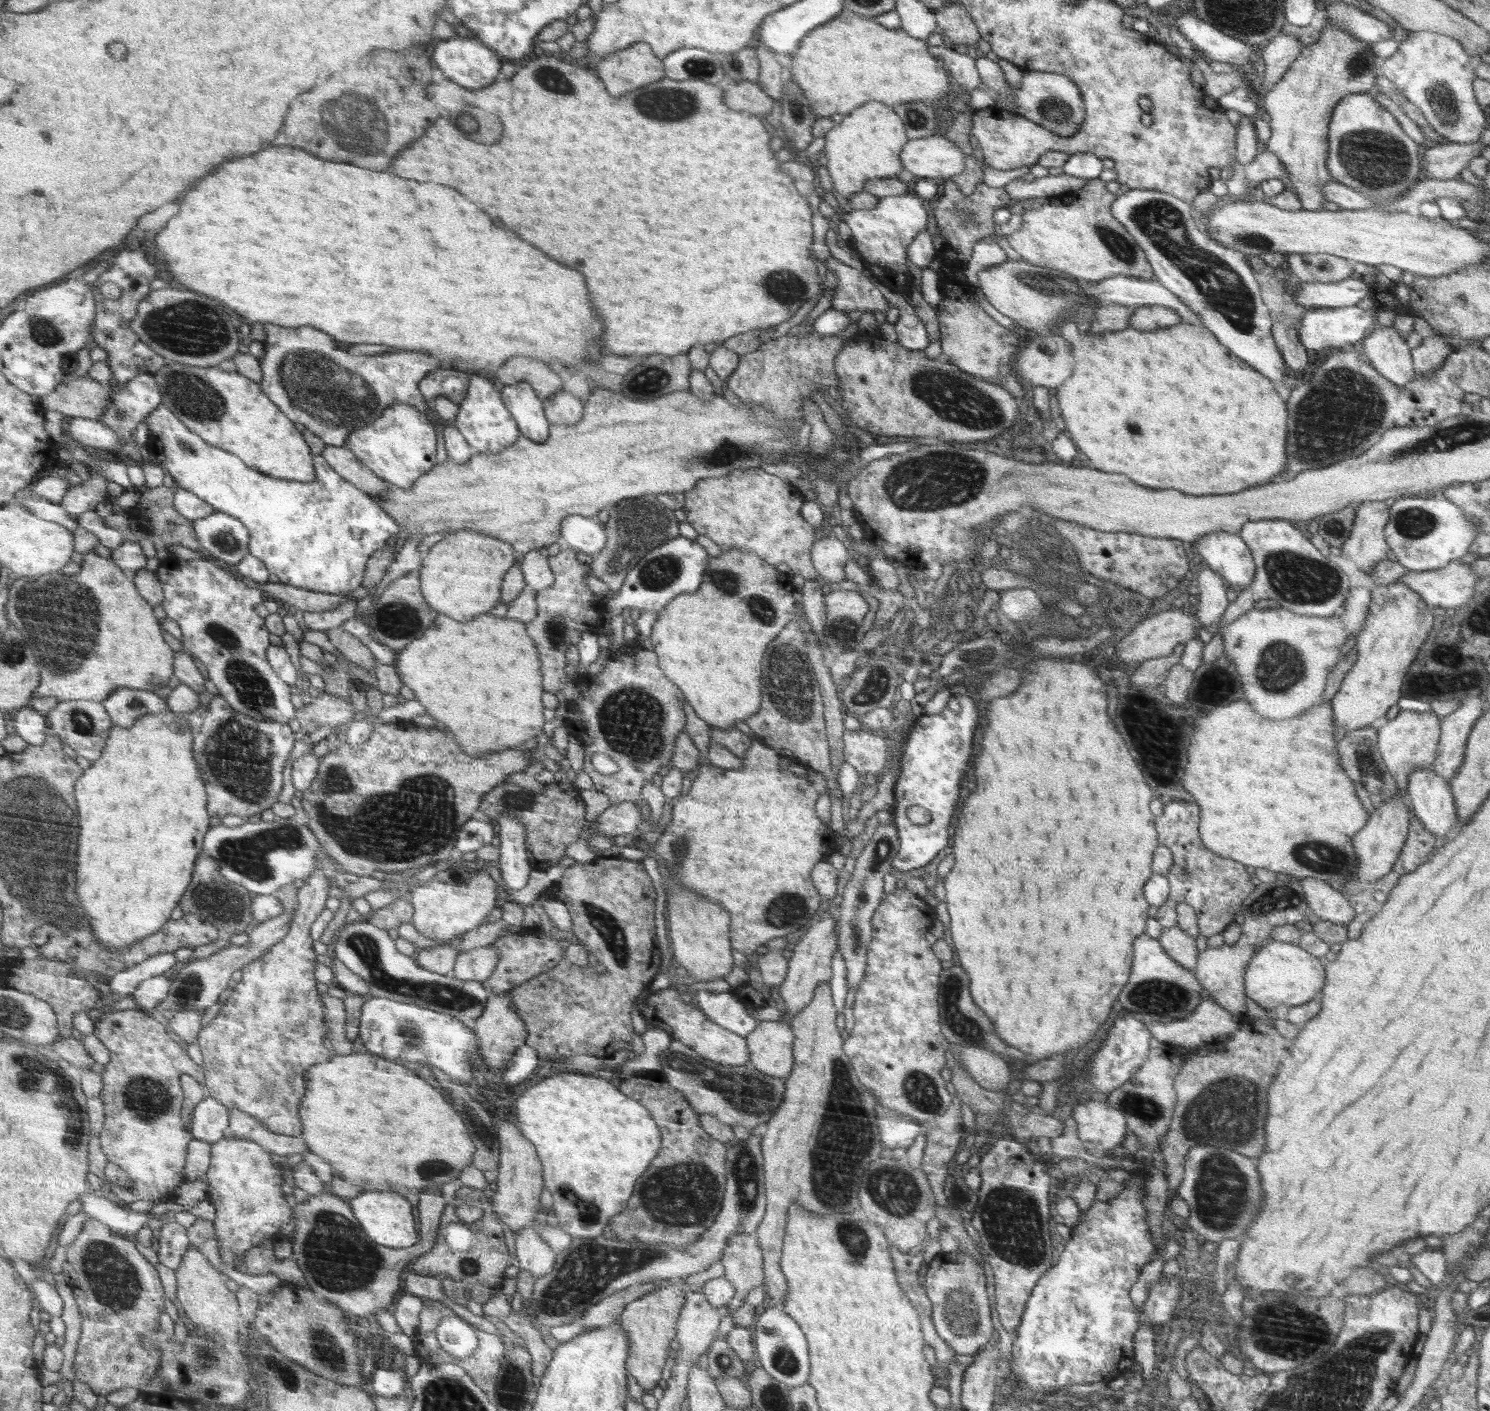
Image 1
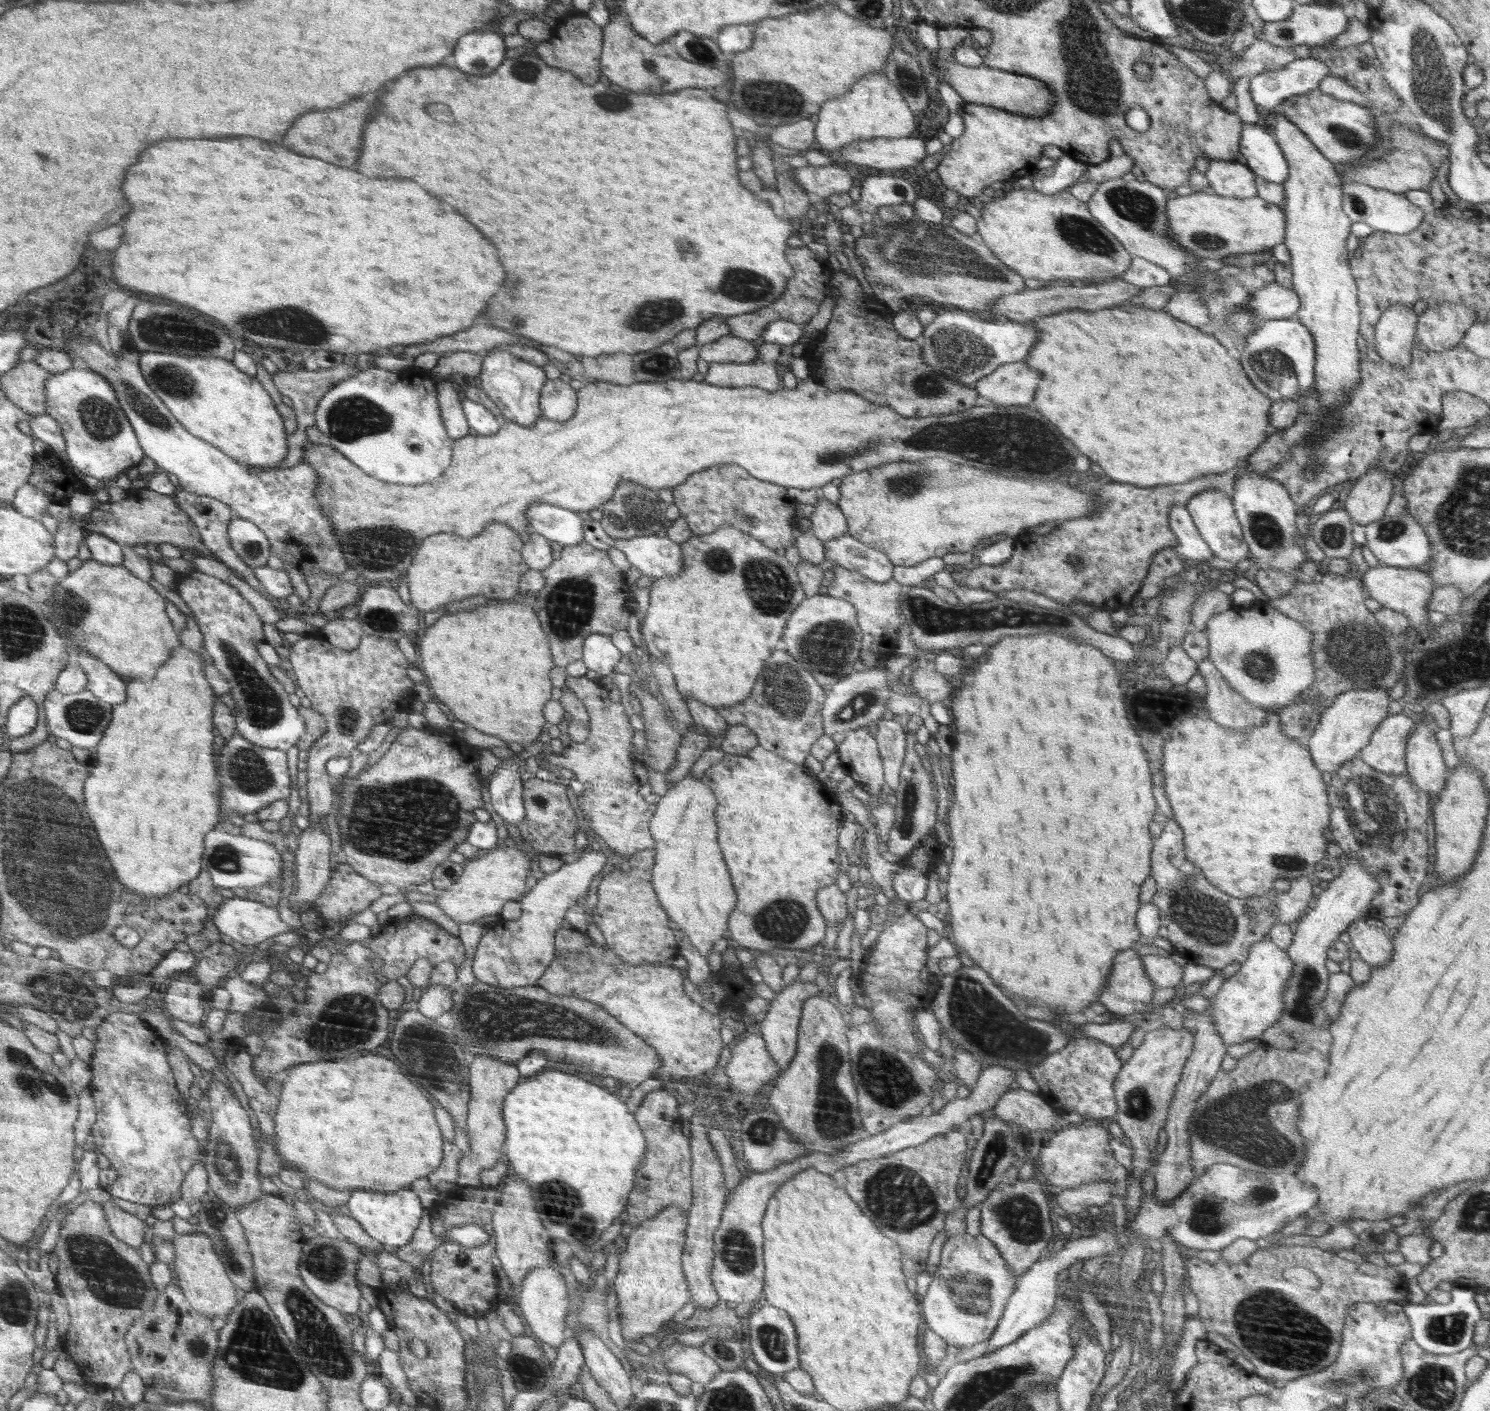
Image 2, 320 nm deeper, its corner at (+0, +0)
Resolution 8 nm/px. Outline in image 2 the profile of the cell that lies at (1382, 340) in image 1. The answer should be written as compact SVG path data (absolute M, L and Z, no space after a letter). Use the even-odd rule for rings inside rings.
M1390 306L1375 325L1374 349L1384 361L1405 367L1412 360L1418 318L1410 307Z

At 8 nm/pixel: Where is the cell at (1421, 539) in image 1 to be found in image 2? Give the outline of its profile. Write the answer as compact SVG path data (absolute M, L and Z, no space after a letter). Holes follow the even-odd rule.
M1406 509L1396 516L1383 516L1365 526L1366 548L1380 564L1398 568L1415 567L1432 563L1431 542L1425 530L1410 516Z

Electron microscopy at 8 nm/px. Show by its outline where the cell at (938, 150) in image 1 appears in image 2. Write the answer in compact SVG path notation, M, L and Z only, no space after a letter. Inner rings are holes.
M922 135L900 138L873 138L870 141L850 142L840 154L825 152L841 162L867 166L873 171L916 168L926 158L926 145Z

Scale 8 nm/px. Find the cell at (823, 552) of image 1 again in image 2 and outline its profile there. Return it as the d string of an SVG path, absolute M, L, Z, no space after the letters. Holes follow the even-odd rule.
M820 497L814 504L814 512L810 516L812 532L822 542L841 537L848 533L848 521L836 503Z

